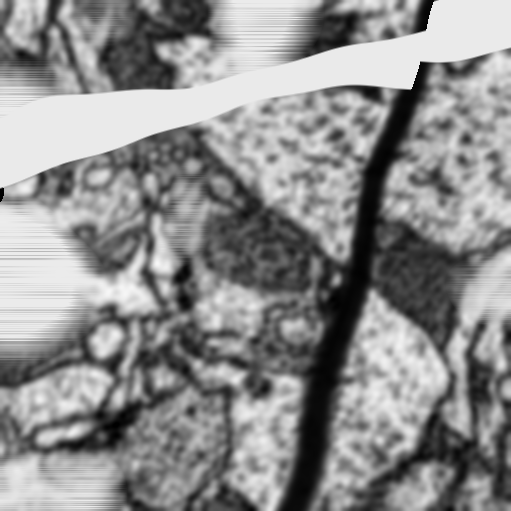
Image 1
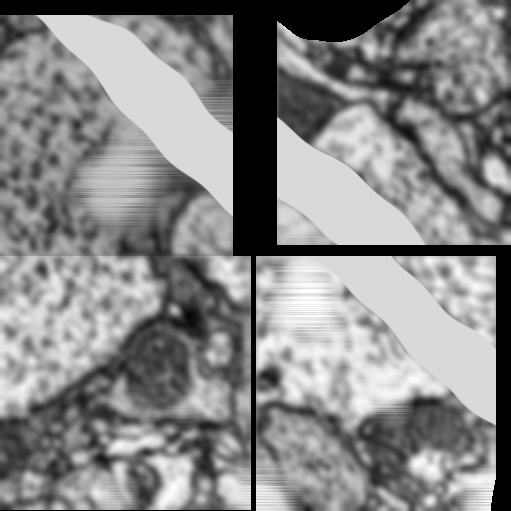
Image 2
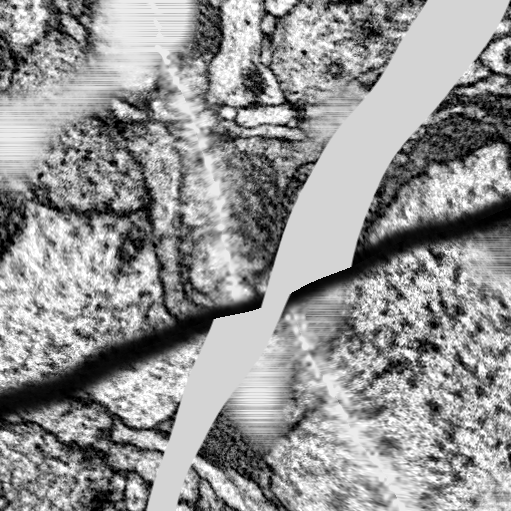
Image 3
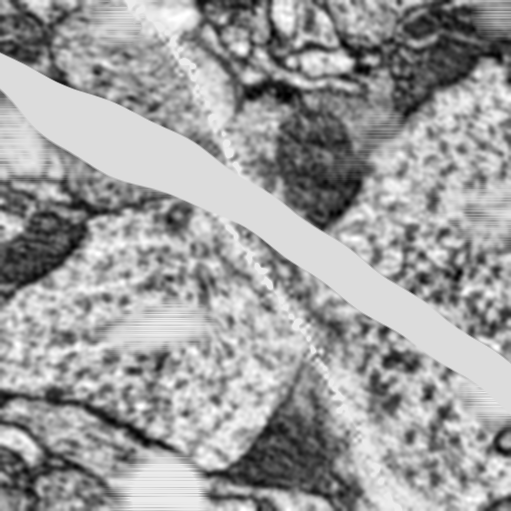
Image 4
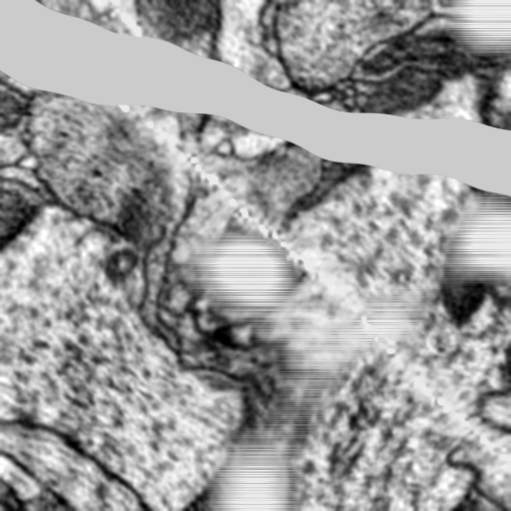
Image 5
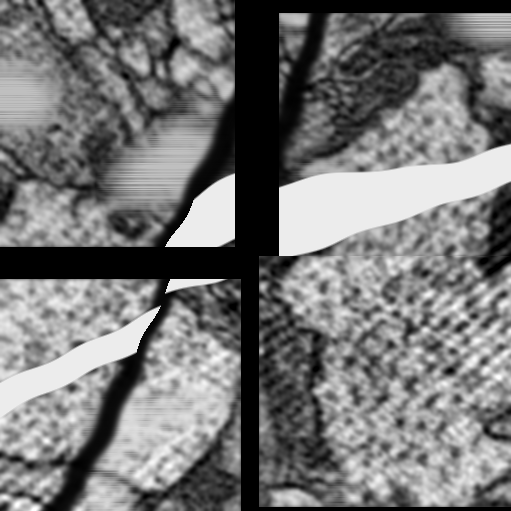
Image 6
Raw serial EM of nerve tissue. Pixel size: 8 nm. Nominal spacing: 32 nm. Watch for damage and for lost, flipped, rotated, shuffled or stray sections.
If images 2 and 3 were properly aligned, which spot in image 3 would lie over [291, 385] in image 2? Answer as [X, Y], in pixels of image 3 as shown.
[107, 239]

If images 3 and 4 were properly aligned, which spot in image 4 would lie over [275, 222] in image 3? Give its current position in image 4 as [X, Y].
[347, 185]

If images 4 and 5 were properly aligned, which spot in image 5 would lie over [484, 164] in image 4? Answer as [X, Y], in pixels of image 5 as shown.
[411, 261]

